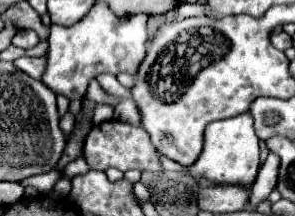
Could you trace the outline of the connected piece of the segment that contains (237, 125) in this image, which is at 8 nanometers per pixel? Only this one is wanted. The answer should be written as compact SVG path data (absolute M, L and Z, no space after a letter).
M243 113L237 117L211 121L205 131L203 151L197 157L197 161L189 167L177 165L175 161L169 161L165 157L161 157L161 161L163 161L163 169L167 171L179 171L191 177L203 177L207 181L223 183L223 185L247 187L257 179L257 173L259 173L259 139L253 131L253 119L249 113Z

